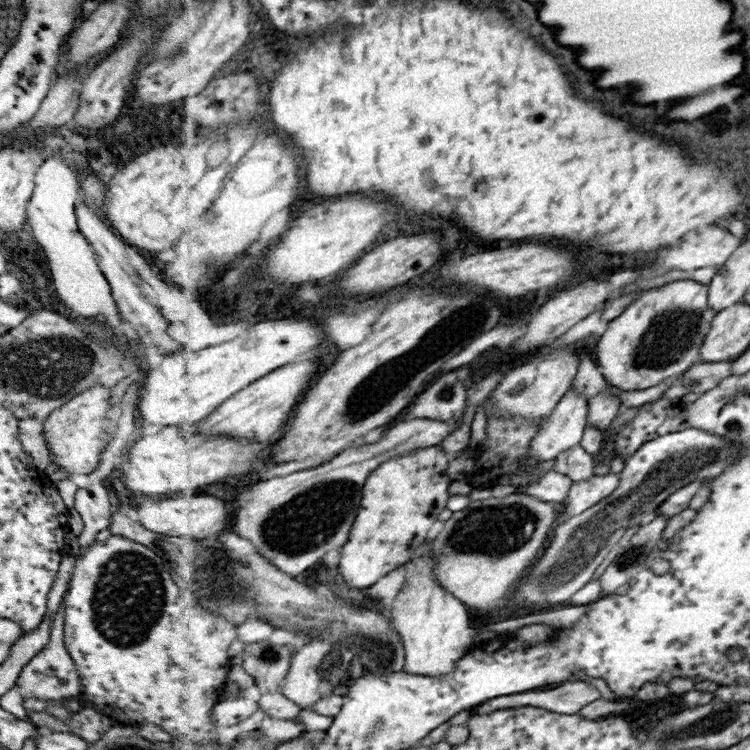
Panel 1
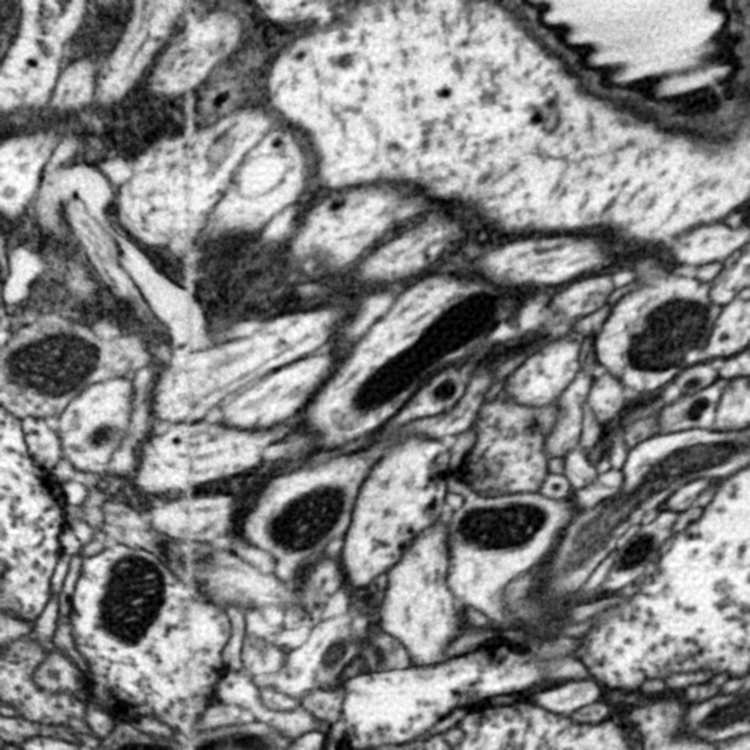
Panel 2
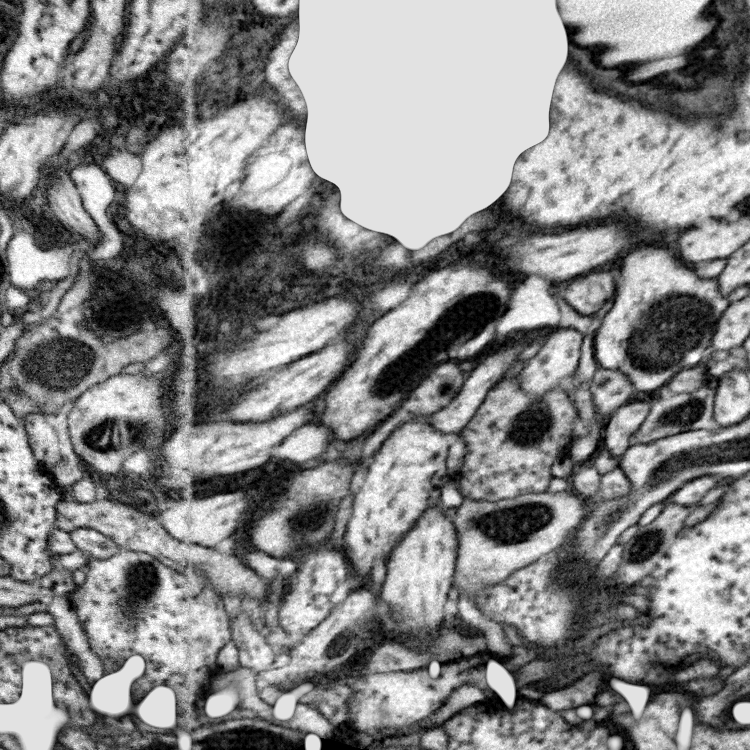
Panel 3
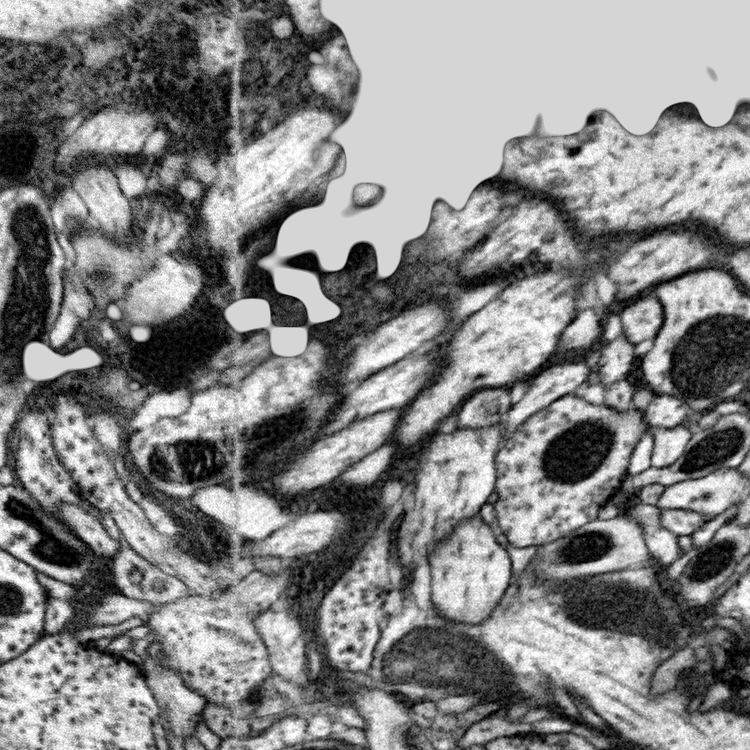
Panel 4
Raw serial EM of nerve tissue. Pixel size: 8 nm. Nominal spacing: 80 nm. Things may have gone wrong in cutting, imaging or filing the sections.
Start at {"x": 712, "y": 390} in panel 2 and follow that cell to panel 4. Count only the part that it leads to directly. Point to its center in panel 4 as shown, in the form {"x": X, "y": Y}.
{"x": 725, "y": 446}

